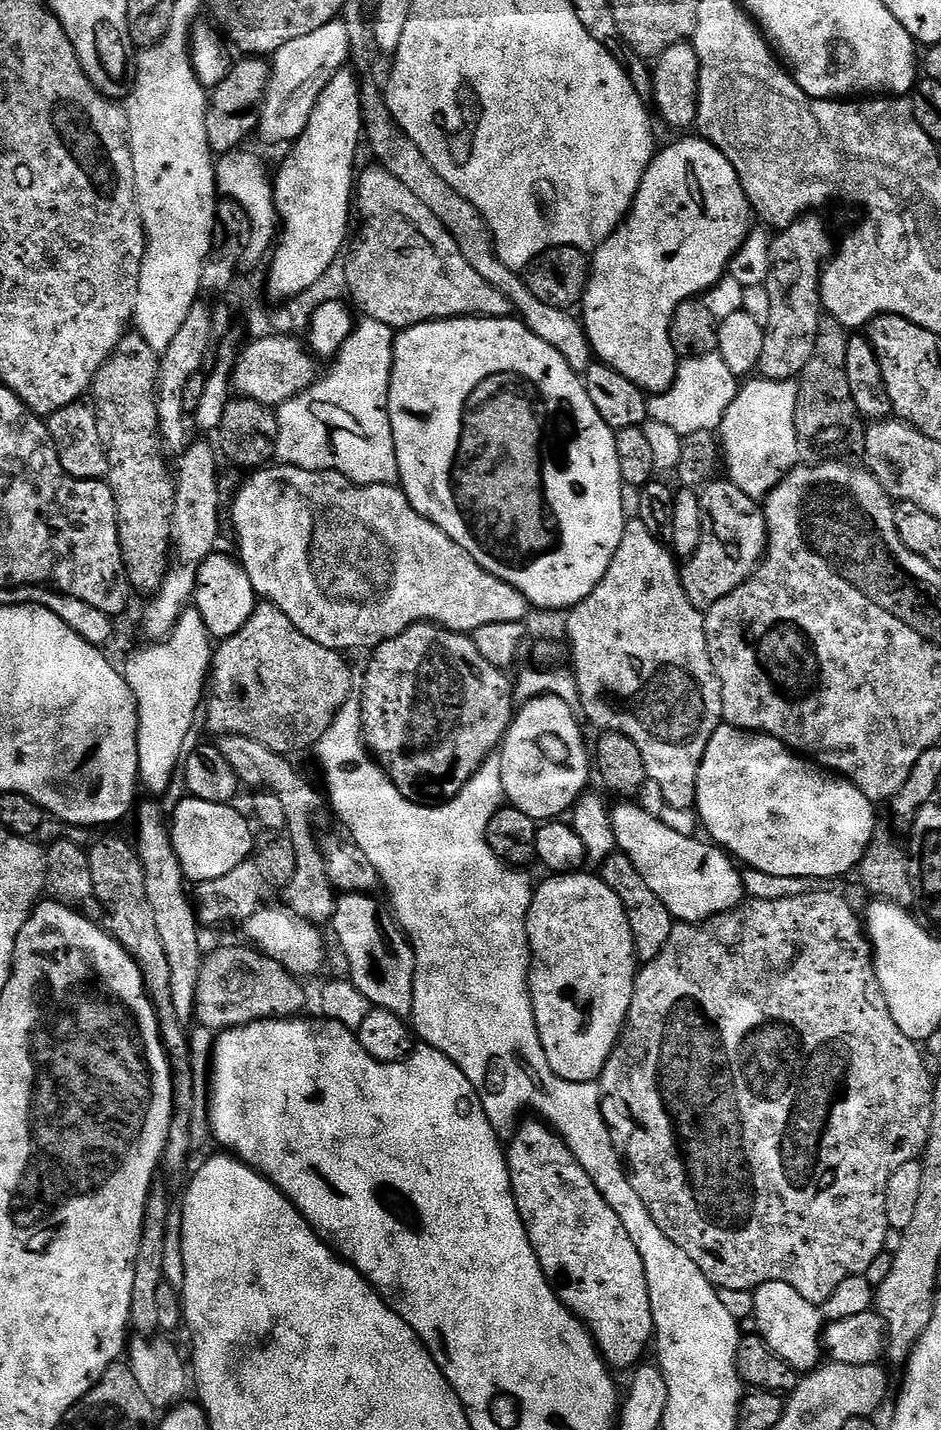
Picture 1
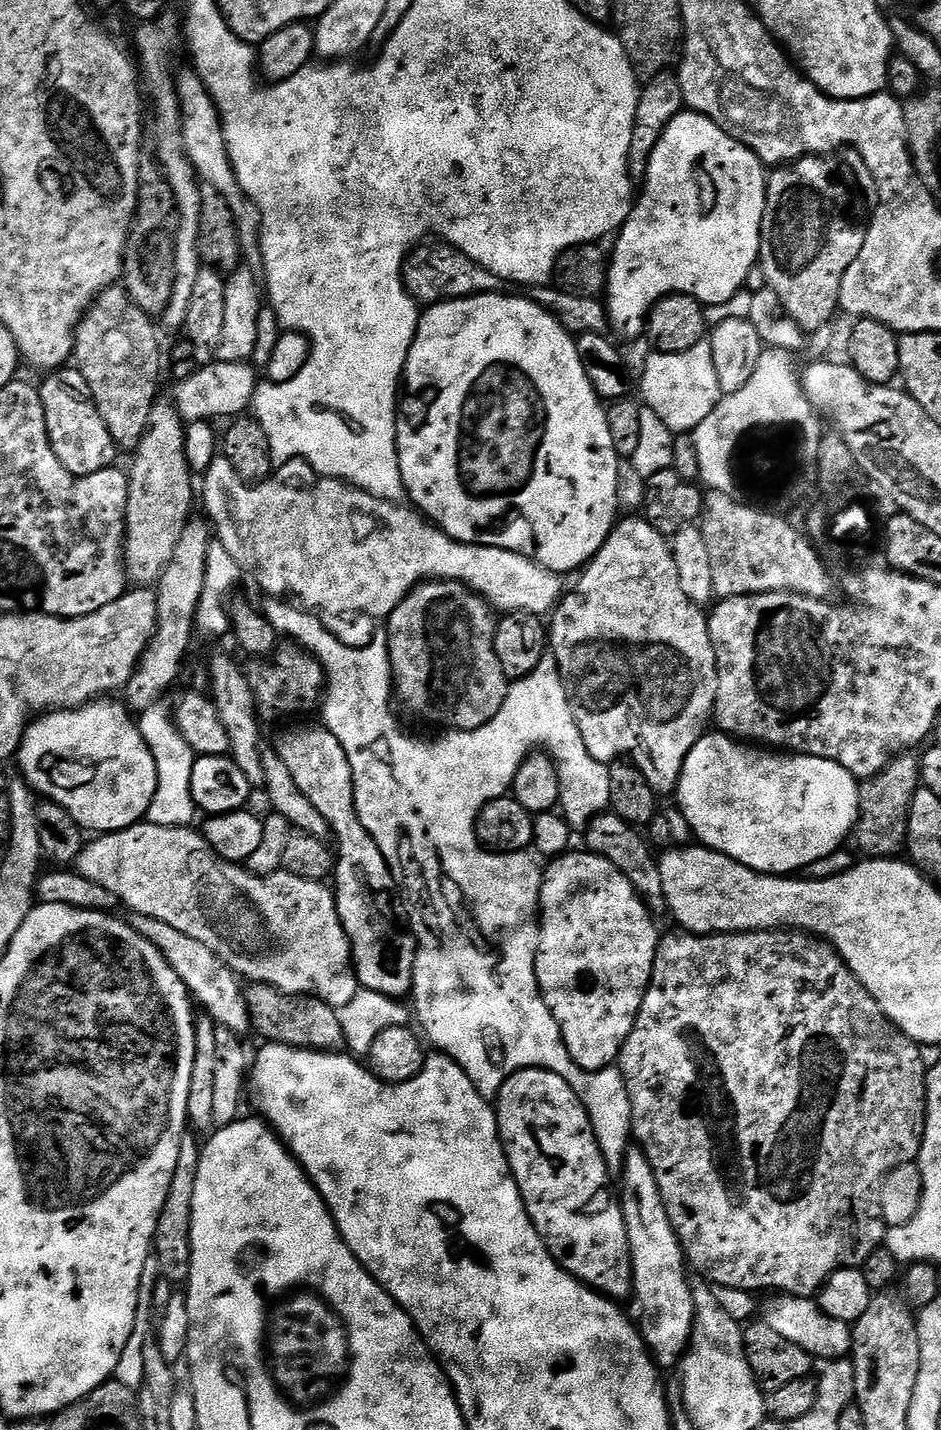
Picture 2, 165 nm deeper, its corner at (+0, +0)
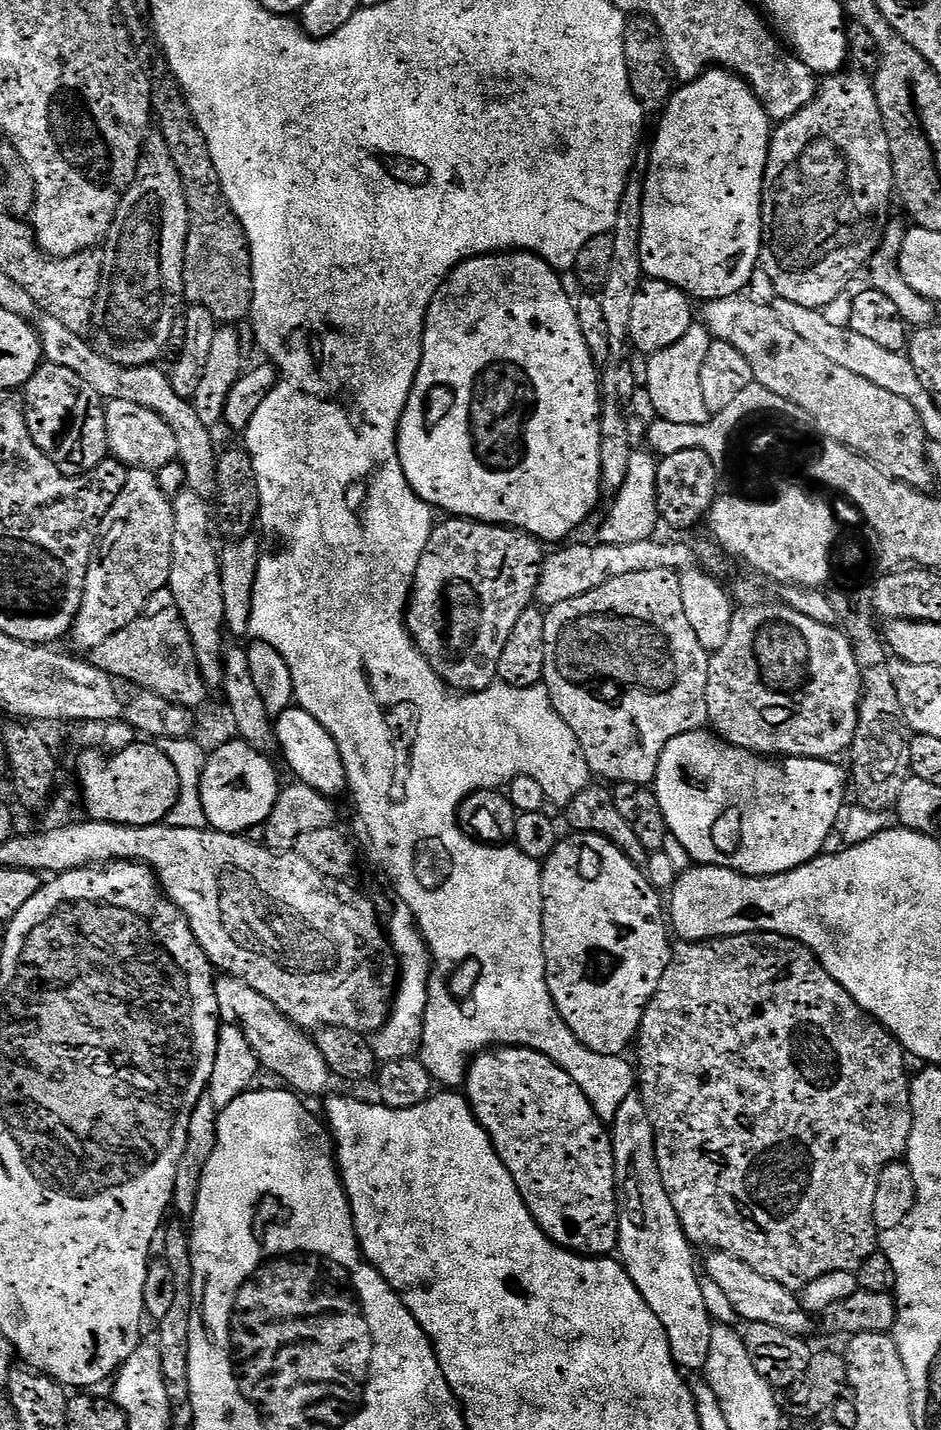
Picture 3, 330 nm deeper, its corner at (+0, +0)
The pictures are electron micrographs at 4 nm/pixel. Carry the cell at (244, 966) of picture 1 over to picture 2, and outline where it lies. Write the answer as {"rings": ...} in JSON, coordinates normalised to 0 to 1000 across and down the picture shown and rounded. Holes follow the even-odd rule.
{"rings":[[[268,688],[261,694],[264,713],[282,728],[307,730],[310,733],[333,733],[335,736],[359,736],[367,732],[358,706],[337,697],[309,697],[288,691],[286,688]]]}

